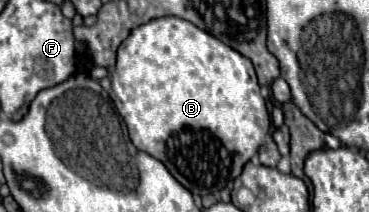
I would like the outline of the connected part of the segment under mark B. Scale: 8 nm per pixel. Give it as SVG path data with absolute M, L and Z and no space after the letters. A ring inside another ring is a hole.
M177 16L155 18L137 26L121 42L110 80L111 98L129 128L131 142L137 150L161 160L175 180L193 196L207 196L223 190L241 174L243 164L257 154L271 132L270 113L259 92L251 60Z

